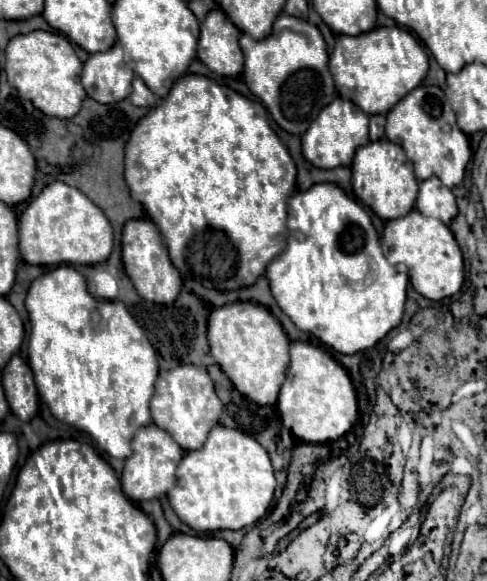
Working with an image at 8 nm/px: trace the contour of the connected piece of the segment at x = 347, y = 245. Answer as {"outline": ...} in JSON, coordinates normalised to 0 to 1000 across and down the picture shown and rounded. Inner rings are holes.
{"outline":[[[649,315],[632,329],[612,329],[595,339],[591,418],[587,429],[550,453],[546,477],[554,484],[559,511],[600,556],[706,611],[768,597],[797,570],[813,566],[830,546],[838,460],[801,456],[789,446],[760,373],[690,315]]]}

